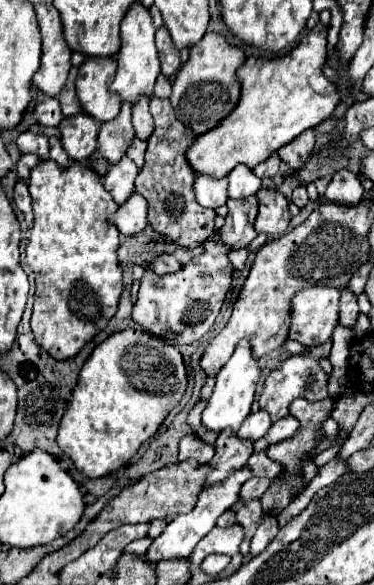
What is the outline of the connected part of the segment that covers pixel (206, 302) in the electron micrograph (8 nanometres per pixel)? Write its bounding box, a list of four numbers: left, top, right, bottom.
[133,235,233,345]

